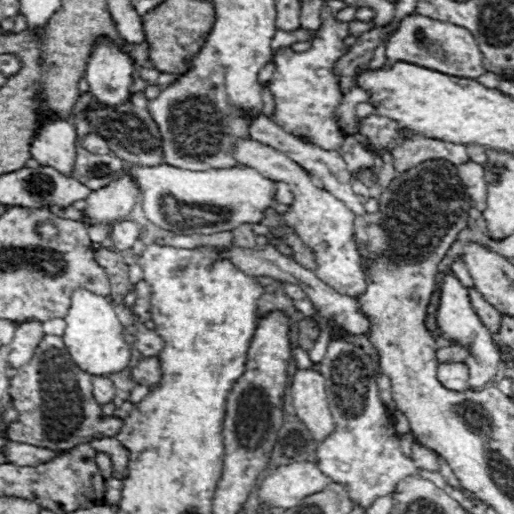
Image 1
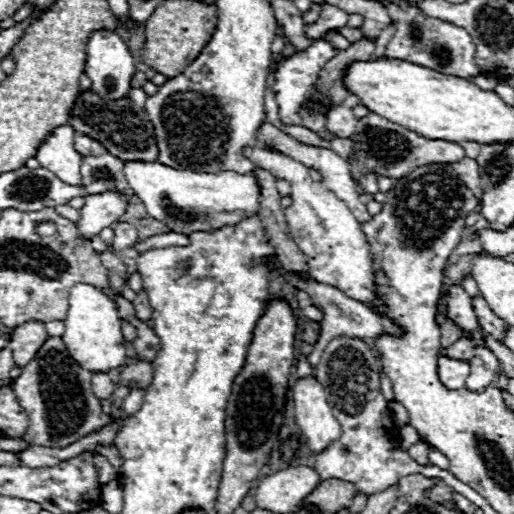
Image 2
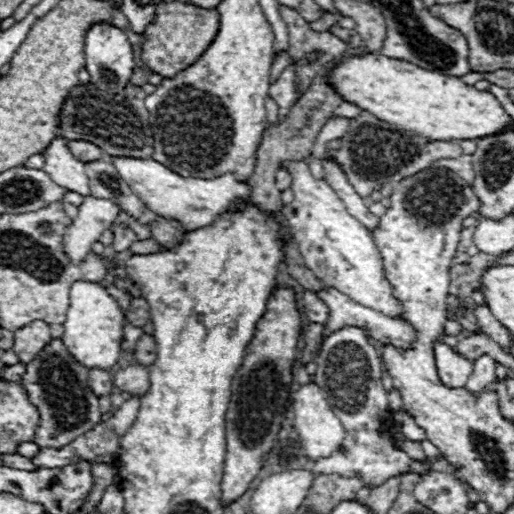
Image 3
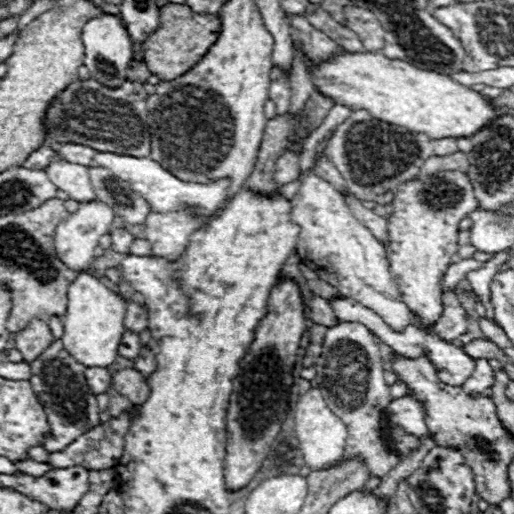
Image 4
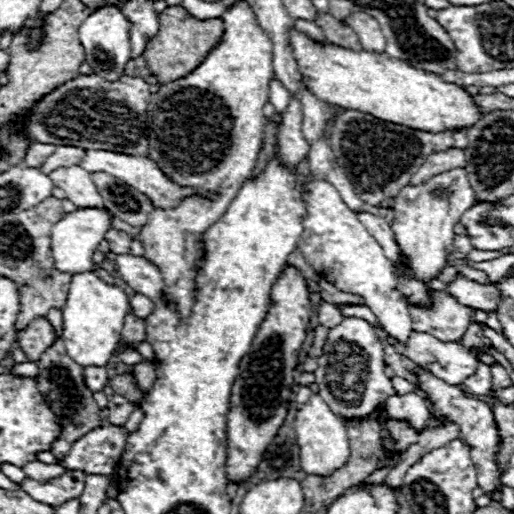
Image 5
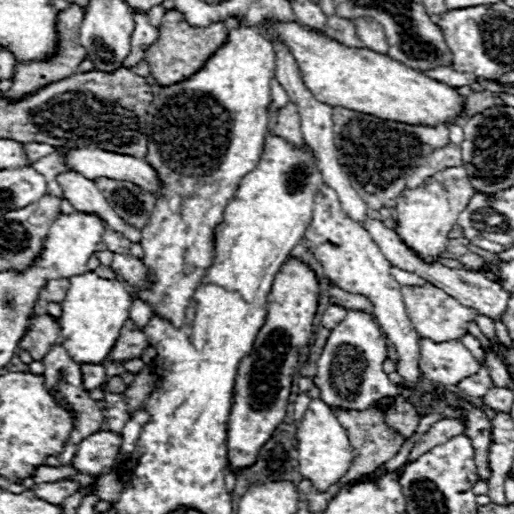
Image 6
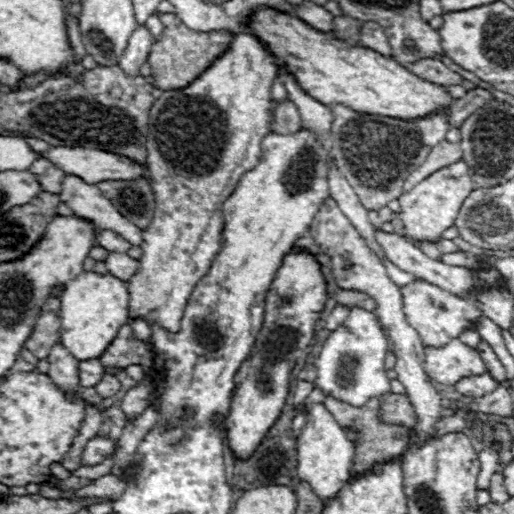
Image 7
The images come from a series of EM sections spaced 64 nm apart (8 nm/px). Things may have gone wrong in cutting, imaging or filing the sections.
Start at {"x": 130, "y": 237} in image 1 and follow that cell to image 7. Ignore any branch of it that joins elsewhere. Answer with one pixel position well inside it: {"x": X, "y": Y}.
{"x": 109, "y": 240}

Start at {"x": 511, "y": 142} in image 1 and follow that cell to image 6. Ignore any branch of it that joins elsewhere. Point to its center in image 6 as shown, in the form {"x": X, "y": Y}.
{"x": 369, "y": 82}

